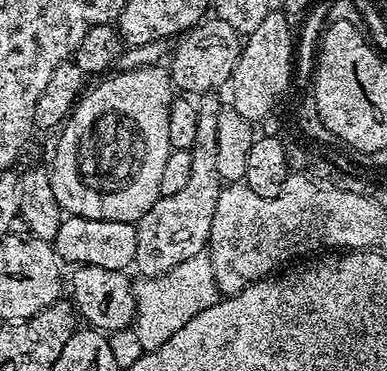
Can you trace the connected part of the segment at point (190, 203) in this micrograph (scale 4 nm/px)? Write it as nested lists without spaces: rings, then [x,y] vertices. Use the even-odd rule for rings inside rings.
[[[204,94],[199,97],[196,107],[196,133],[190,149],[190,178],[186,181],[186,187],[178,190],[178,194],[161,196],[150,206],[146,214],[136,221],[136,237],[138,238],[138,250],[134,261],[135,271],[140,271],[141,277],[161,276],[180,262],[186,262],[186,258],[194,258],[201,255],[207,249],[210,238],[210,226],[214,222],[214,210],[218,207],[218,194],[222,187],[222,181],[218,174],[218,110],[222,106],[221,101],[216,101],[215,95]]]

